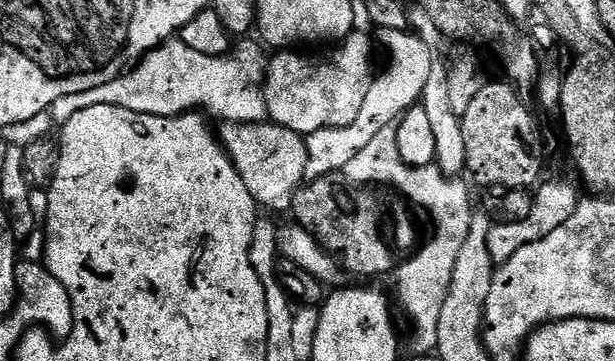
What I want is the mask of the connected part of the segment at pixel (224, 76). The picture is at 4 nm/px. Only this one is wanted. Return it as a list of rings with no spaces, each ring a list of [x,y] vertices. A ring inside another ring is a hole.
[[[167,40],[156,49],[143,54],[136,64],[108,84],[100,84],[100,88],[76,92],[72,96],[60,96],[60,100],[51,104],[49,113],[55,123],[61,124],[72,120],[76,112],[84,112],[84,108],[96,108],[96,104],[112,104],[128,108],[132,112],[169,118],[177,114],[210,110],[209,117],[219,118],[219,123],[222,124],[267,121],[264,87],[268,54],[265,54],[267,51],[257,41],[246,41],[250,40],[239,41],[242,43],[239,46],[237,43],[232,52],[205,55],[181,40]]]

